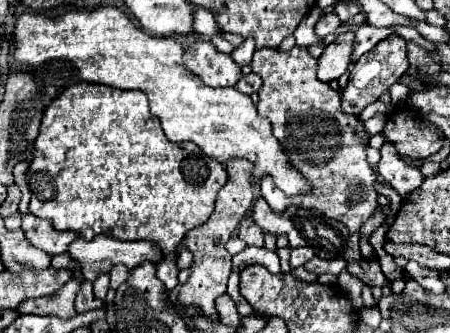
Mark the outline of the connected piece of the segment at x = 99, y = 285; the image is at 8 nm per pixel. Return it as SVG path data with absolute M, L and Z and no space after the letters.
M101 273L95 281L93 281L93 293L97 299L105 299L109 291L109 273Z

